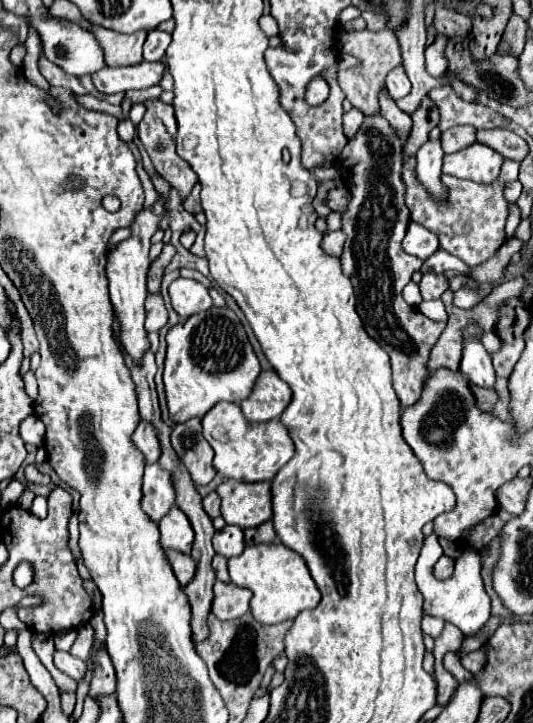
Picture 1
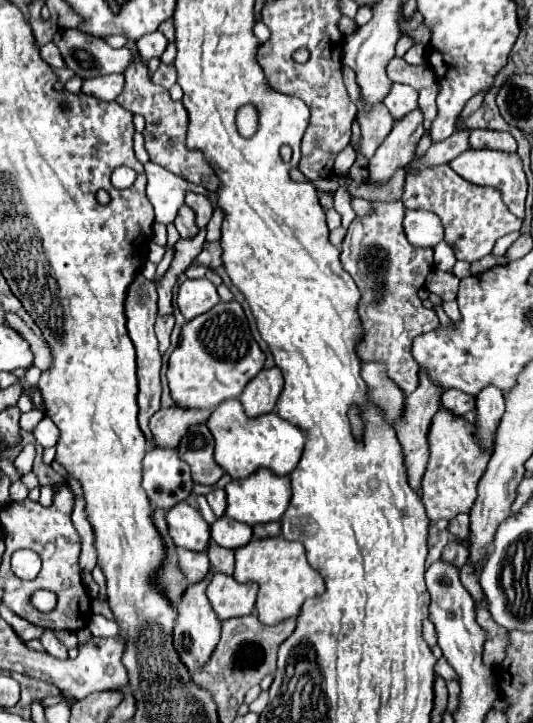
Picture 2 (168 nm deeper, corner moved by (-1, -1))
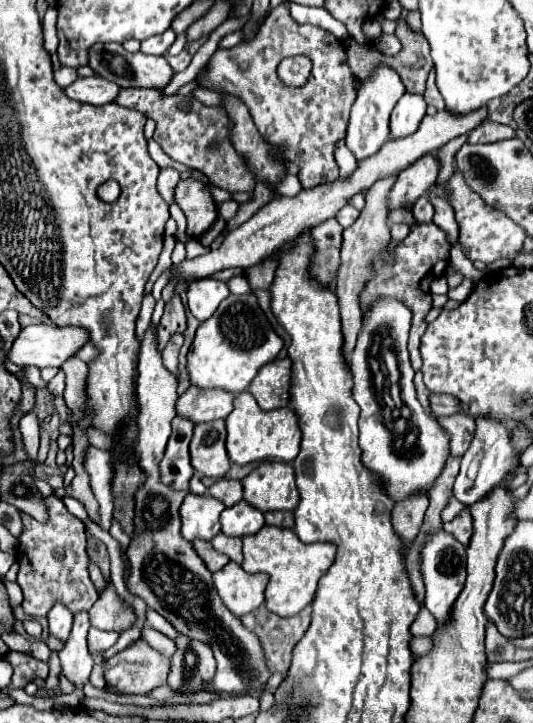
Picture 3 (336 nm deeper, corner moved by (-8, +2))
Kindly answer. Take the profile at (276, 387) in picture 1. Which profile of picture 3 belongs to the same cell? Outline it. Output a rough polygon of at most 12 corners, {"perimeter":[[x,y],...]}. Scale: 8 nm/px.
{"perimeter":[[290,357],[274,359],[248,391],[262,409],[290,407]]}

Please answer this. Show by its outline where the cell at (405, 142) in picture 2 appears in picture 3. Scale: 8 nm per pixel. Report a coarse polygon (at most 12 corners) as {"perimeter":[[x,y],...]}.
{"perimeter":[[388,187],[366,193],[344,229],[336,297],[348,361],[360,331],[358,295],[390,239]]}

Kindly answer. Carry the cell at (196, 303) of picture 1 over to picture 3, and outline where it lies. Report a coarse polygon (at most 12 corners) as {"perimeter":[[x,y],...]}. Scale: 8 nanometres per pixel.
{"perimeter":[[218,279],[188,287],[188,309],[206,321],[230,295]]}

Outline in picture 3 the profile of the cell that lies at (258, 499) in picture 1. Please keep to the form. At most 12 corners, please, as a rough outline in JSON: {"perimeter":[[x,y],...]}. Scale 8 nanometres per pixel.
{"perimeter":[[262,461],[242,479],[262,513],[300,501],[290,463]]}

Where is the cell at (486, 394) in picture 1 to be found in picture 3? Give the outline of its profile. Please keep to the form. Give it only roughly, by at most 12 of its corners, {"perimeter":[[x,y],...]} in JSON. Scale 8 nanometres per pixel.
{"perimeter":[[430,395],[432,415],[454,415],[460,411],[450,395]]}

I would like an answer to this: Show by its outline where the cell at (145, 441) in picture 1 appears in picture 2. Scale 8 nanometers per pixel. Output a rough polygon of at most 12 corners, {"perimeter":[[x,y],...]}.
{"perimeter":[[161,408],[149,420],[155,448],[175,448],[201,410]]}

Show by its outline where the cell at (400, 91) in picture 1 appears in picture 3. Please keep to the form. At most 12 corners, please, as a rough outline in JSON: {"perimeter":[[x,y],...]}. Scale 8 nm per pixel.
{"perimeter":[[404,93],[392,111],[390,135],[412,135],[426,101]]}

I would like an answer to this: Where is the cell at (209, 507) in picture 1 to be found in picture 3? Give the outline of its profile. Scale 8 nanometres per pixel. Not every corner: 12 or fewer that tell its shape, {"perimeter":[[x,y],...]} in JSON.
{"perimeter":[[216,481],[208,493],[226,507],[242,501],[242,481]]}

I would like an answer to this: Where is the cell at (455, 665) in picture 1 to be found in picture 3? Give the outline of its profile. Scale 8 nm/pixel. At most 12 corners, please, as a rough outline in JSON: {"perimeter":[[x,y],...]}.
{"perimeter":[[413,637],[412,653],[417,657],[432,649],[431,637]]}

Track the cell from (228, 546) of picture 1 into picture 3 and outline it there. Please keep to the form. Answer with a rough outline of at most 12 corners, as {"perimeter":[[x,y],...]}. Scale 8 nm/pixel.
{"perimeter":[[246,501],[222,513],[222,531],[254,535],[264,515]]}

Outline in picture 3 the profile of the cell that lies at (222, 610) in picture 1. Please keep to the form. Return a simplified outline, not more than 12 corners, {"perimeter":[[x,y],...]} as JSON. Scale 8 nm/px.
{"perimeter":[[238,563],[214,573],[214,585],[238,617],[264,603],[266,573]]}

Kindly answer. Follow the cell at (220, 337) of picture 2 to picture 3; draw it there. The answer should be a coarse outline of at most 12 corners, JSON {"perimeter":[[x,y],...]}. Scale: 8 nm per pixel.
{"perimeter":[[228,295],[188,353],[192,385],[242,393],[284,347],[256,295]]}

